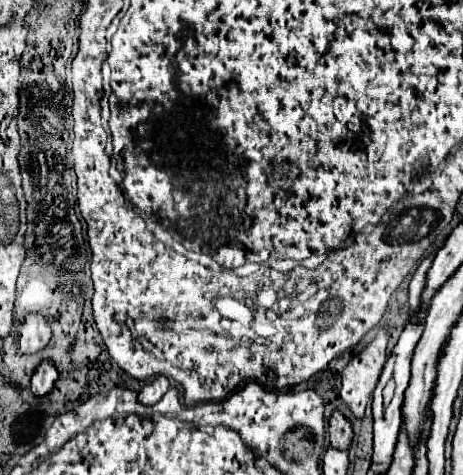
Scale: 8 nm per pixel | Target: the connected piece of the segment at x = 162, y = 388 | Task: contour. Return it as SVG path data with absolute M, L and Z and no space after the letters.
M158 376L156 380L148 382L148 384L140 390L138 400L140 400L142 404L146 404L146 406L154 406L154 404L156 404L164 394L166 394L168 388L170 388L168 378L166 378L166 376Z

